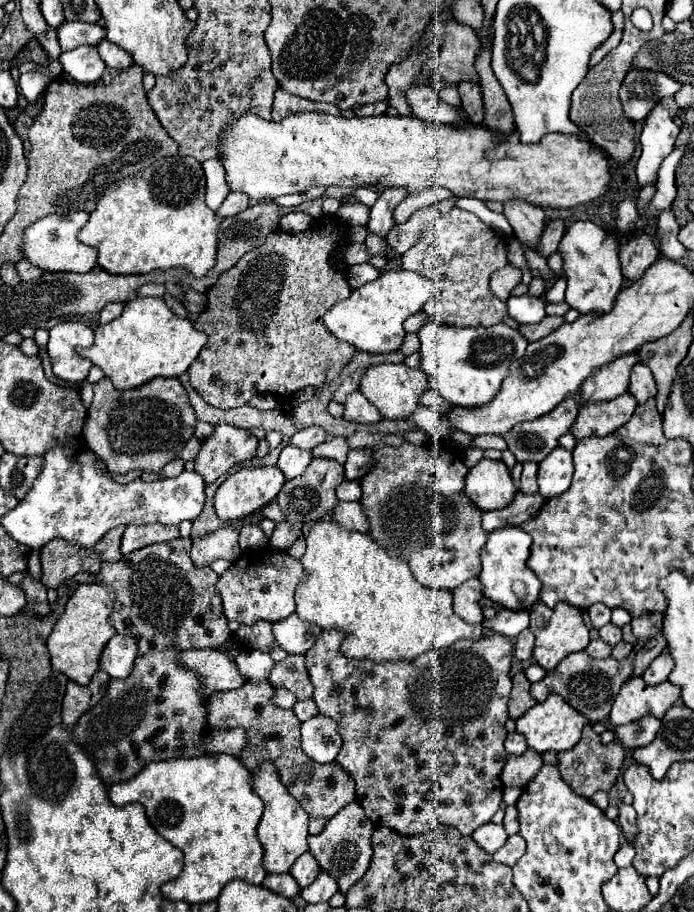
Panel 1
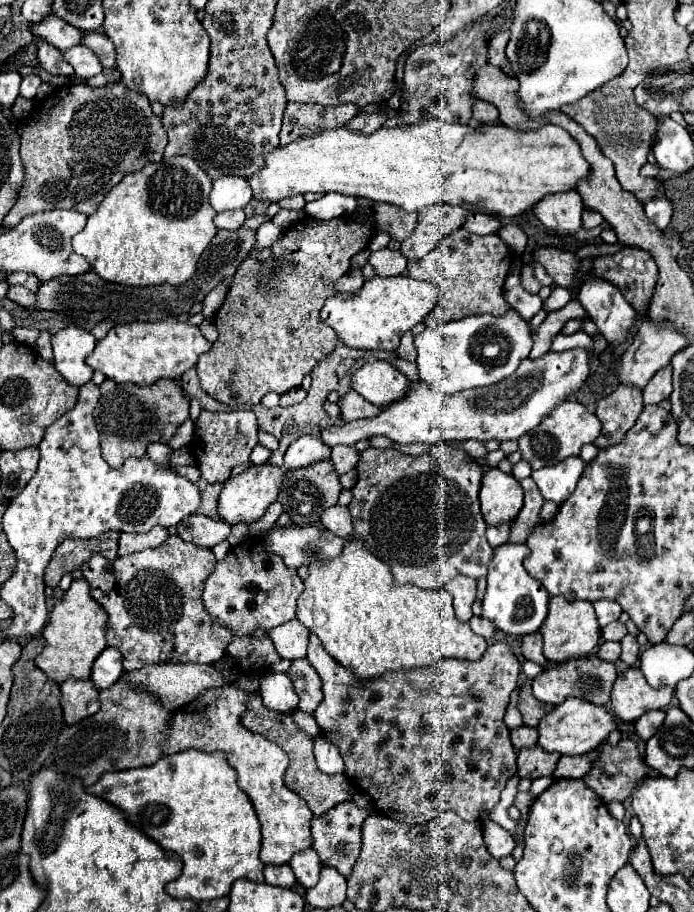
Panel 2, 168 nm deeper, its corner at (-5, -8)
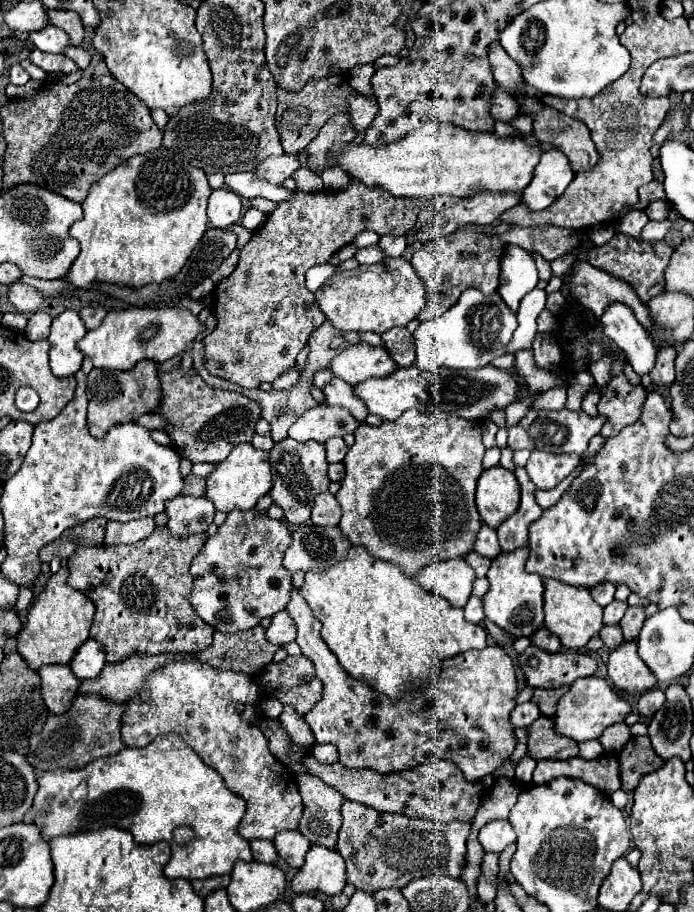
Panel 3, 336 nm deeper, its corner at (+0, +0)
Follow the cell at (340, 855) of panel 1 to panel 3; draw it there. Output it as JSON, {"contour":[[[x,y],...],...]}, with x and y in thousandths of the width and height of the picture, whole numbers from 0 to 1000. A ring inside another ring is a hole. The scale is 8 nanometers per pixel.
{"contour":[[[448,849],[428,851],[428,862],[437,875],[431,912],[448,925],[483,930],[486,912],[491,908],[491,879],[497,879],[497,875],[474,860],[465,860],[463,853]]]}

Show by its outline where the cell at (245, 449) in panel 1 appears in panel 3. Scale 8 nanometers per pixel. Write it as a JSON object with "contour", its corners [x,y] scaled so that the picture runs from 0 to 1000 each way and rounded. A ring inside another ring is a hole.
{"contour":[[[261,401],[244,410],[229,410],[229,417],[235,428],[235,443],[229,454],[241,456],[244,465],[238,474],[246,478],[249,489],[261,502],[275,507],[316,509],[341,487],[362,485],[376,452],[370,441],[353,436],[344,430],[301,425],[281,408],[275,414],[269,414],[264,412]]]}

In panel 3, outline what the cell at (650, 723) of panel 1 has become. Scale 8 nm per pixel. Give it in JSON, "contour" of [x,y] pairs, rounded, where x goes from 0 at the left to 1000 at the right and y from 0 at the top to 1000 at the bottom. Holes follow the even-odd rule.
{"contour":[[[935,757],[929,759],[924,765],[921,765],[921,772],[918,772],[918,779],[921,779],[921,785],[924,787],[938,787],[958,770],[958,759],[952,757]]]}

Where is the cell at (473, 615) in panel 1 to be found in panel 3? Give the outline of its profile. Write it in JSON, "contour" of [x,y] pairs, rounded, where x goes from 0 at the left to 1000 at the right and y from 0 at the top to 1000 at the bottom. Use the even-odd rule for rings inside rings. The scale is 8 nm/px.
{"contour":[[[653,612],[607,623],[598,636],[610,645],[641,656],[650,664],[667,667],[679,654],[684,627],[667,612]]]}

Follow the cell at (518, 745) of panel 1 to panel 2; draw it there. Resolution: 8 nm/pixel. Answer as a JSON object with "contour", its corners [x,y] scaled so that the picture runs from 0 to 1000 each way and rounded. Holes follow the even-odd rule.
{"contour":[[[746,796],[735,803],[738,807],[738,816],[744,822],[749,820],[761,820],[769,818],[775,814],[775,798],[764,798],[764,796]]]}

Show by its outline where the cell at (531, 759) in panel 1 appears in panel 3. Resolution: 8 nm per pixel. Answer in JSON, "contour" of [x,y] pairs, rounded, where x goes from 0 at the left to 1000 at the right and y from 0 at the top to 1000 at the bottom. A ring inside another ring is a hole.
{"contour":[[[788,785],[774,787],[759,798],[759,827],[768,833],[817,833],[831,829],[829,811],[797,803],[797,789]]]}

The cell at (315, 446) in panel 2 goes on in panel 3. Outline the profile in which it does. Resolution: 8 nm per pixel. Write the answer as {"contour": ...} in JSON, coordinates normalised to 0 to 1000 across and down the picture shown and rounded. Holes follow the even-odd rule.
{"contour":[[[460,443],[457,447],[439,452],[419,469],[416,478],[428,485],[463,485],[468,487],[477,478],[497,478],[517,469],[517,461],[512,461],[500,450]]]}

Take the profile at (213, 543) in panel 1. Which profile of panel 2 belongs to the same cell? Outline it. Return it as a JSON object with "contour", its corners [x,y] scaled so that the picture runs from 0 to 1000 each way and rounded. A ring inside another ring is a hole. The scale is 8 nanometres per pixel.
{"contour":[[[274,564],[259,570],[254,579],[262,592],[274,592],[280,596],[288,596],[291,601],[305,601],[311,594],[326,592],[331,586],[331,575],[294,564]]]}

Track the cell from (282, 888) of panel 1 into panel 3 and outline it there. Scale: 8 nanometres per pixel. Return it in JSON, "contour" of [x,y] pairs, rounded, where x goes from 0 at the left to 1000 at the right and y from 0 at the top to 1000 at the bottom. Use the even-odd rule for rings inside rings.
{"contour":[[[362,921],[362,932],[365,941],[379,947],[396,947],[399,945],[399,932],[388,921]]]}

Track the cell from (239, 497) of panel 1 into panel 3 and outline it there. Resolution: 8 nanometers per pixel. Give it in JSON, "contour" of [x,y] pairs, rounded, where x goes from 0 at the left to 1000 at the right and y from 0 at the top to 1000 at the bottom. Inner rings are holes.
{"contour":[[[341,487],[336,496],[310,511],[307,520],[298,524],[298,546],[318,561],[333,561],[336,557],[359,559],[370,548],[390,537],[390,509],[382,493],[370,493],[362,487]]]}

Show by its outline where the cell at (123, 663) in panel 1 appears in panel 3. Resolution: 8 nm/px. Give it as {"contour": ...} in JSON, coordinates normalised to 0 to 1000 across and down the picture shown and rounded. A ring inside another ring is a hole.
{"contour":[[[140,702],[122,704],[102,724],[102,735],[114,746],[143,741],[148,730],[151,730],[151,713],[146,711],[146,706],[140,706]]]}

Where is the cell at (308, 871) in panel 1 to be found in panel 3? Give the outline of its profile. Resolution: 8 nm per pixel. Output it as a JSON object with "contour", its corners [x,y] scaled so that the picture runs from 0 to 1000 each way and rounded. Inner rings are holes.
{"contour":[[[414,910],[396,917],[393,921],[402,939],[422,952],[434,952],[439,947],[439,936],[445,932],[445,921],[437,919],[437,914],[431,910]]]}

